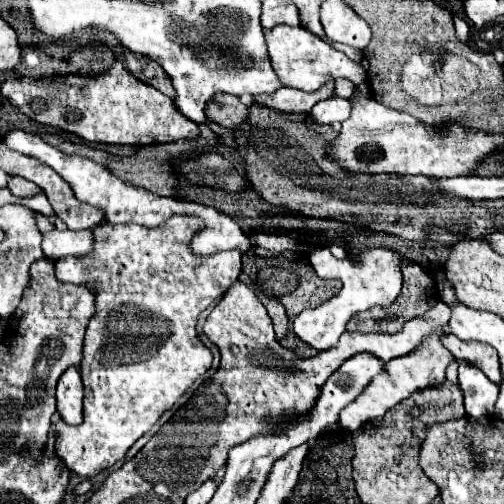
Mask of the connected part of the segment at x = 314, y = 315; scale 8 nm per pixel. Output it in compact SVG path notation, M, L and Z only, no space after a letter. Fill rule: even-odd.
M316 248L310 254L310 262L314 262L314 270L320 278L342 278L342 290L330 300L322 302L318 308L304 310L294 318L296 336L312 346L318 352L330 350L338 344L338 338L346 330L346 322L360 310L370 310L372 306L388 308L402 288L402 260L396 252L384 248L372 248L362 254L362 260L338 260L330 254L328 248Z

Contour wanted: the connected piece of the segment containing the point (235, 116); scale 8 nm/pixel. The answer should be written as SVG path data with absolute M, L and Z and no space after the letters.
M220 94L216 96L208 108L206 108L206 116L224 126L224 128L230 128L230 130L236 130L242 122L248 120L248 108L236 98L236 96L230 96L230 94Z

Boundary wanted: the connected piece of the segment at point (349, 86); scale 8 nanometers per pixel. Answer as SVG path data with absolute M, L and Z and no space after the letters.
M340 78L340 80L336 80L336 86L334 86L334 94L332 94L332 96L352 98L352 96L354 96L354 90L356 90L356 86L354 86L350 80Z

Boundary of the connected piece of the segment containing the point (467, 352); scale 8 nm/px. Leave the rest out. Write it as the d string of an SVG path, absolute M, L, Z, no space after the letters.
M452 334L444 336L444 346L452 352L452 356L460 362L470 362L476 368L480 368L494 384L500 386L502 382L502 374L500 374L500 362L498 362L498 354L496 350L492 350L492 346L482 344L482 342L464 342Z

